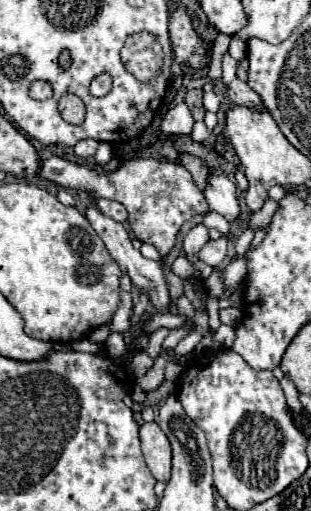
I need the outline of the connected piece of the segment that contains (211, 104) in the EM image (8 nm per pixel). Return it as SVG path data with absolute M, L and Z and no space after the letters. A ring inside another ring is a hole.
M210 81L204 85L204 107L206 111L214 111L214 113L220 109L220 99L214 95L213 83Z

